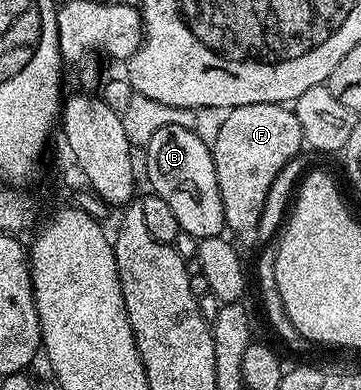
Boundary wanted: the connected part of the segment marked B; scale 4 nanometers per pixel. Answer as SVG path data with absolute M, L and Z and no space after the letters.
M175 124L157 128L144 145L146 176L150 179L149 187L164 198L172 214L176 214L176 222L180 222L182 232L198 240L207 240L210 236L223 235L226 219L216 180L214 153L211 145L207 141L205 144L194 130L190 126Z

